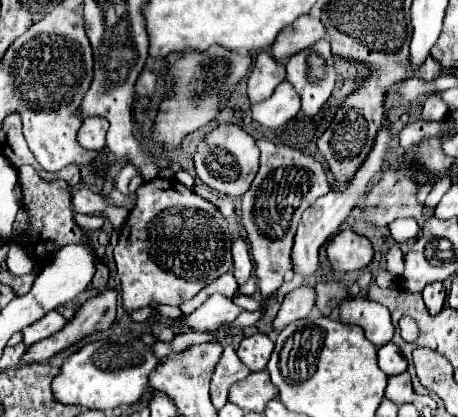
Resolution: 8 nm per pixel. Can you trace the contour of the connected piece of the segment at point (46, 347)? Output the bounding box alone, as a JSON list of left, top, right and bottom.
[23,290,117,364]

